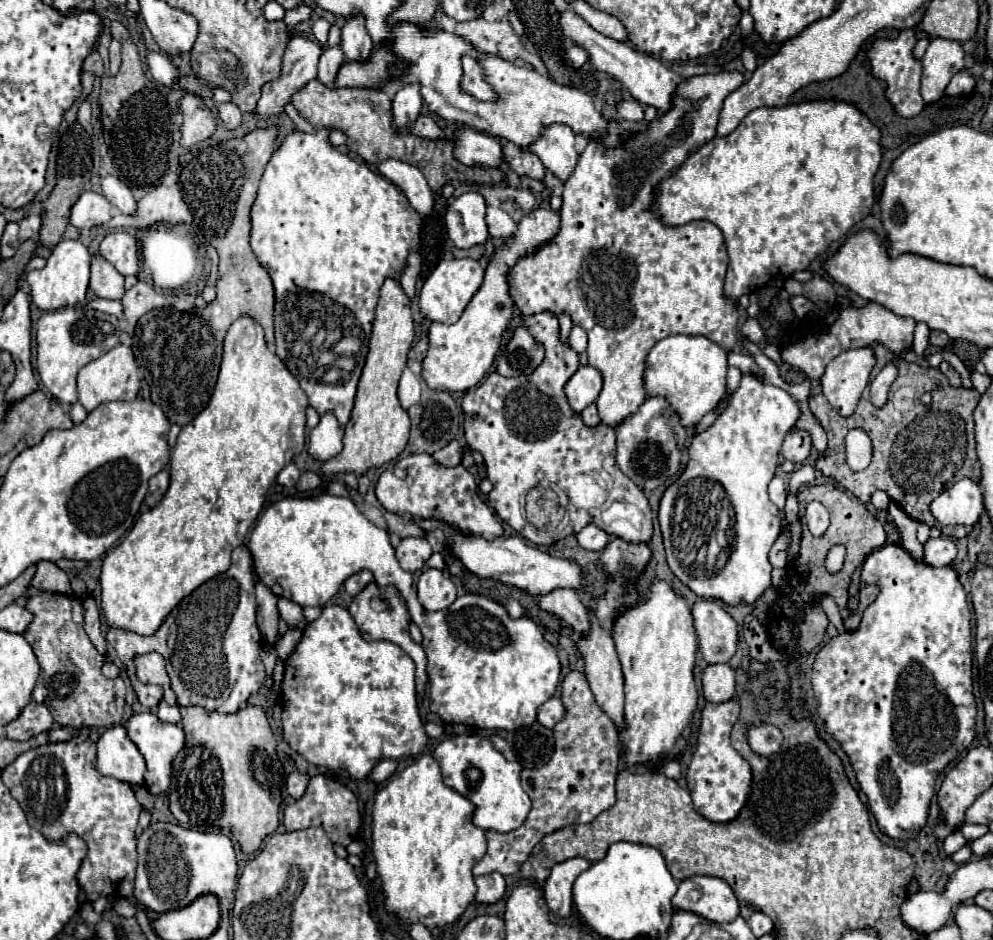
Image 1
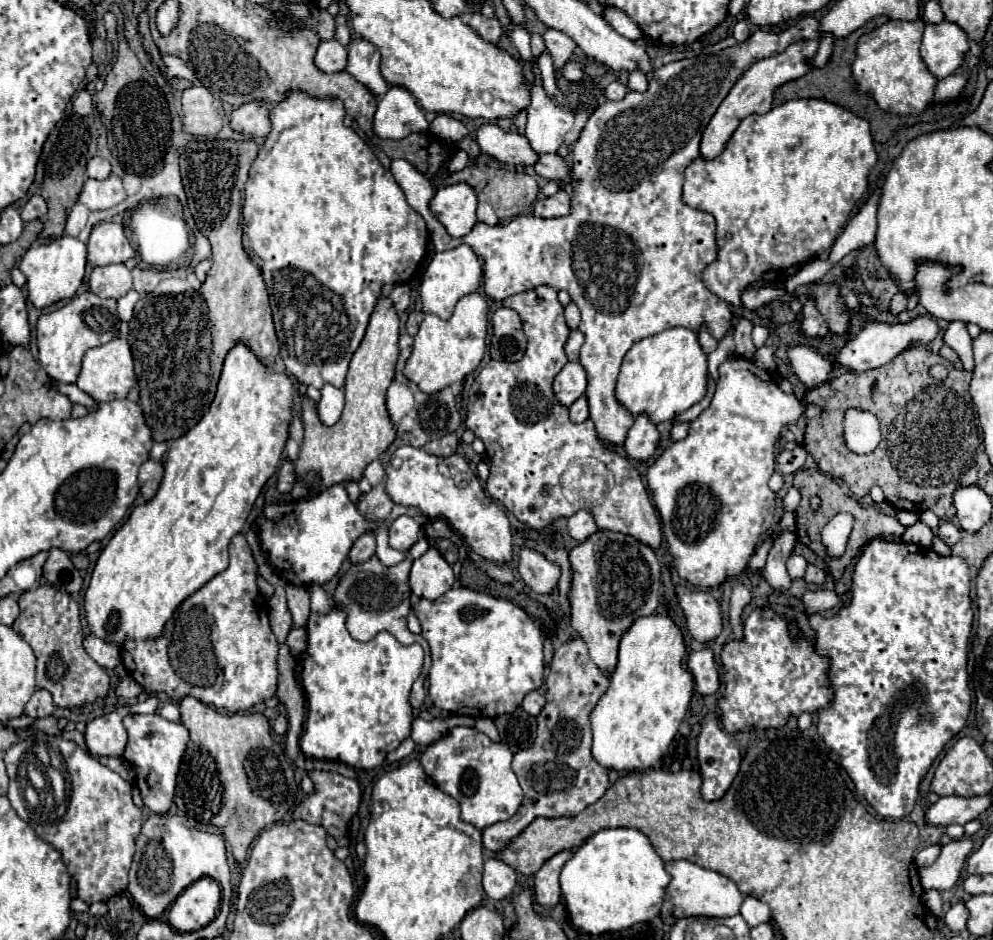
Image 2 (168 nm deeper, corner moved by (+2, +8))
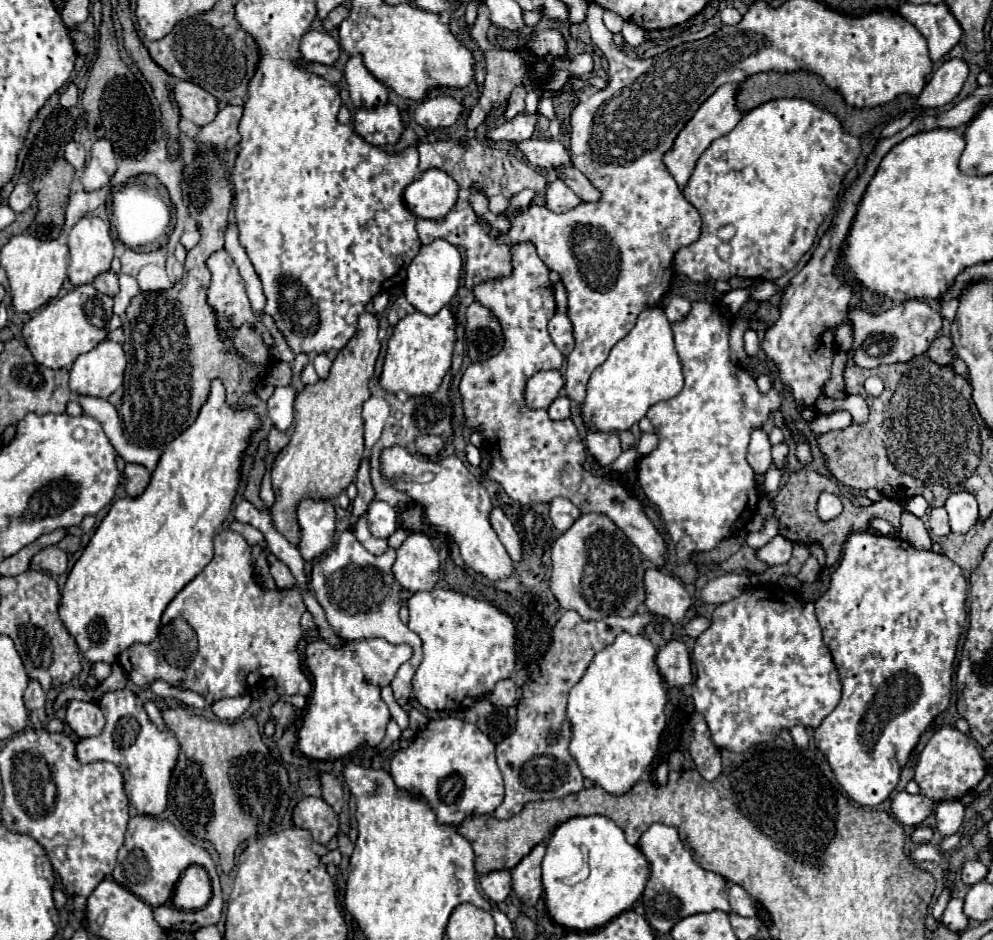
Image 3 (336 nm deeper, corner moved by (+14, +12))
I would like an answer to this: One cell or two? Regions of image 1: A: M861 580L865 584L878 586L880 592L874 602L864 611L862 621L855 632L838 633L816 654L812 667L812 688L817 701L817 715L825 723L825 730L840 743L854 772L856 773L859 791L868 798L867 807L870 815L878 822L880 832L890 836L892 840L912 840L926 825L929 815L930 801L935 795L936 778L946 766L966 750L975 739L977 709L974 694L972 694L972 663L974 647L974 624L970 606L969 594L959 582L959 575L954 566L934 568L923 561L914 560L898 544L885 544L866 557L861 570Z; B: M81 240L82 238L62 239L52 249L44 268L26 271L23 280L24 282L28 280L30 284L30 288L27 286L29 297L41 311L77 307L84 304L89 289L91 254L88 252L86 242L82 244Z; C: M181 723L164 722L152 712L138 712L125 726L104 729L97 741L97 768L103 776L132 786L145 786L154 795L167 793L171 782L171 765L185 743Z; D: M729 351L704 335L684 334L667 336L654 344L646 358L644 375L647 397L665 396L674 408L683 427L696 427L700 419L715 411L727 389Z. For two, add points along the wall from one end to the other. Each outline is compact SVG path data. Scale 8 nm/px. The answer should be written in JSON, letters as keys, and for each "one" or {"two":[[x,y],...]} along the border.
{"A":"one","B":"one","C":{"two":[[125,726],[124,729],[127,737],[135,745],[145,761],[145,785]]},"D":"one"}

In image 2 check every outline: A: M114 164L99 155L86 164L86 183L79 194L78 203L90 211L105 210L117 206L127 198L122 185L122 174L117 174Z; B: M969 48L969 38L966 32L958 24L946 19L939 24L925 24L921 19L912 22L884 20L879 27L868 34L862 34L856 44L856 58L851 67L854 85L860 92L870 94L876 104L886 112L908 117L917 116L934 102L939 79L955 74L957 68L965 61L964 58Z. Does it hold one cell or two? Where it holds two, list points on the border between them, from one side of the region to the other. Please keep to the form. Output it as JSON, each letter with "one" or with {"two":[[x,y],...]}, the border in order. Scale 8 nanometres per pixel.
{"A":{"two":[[114,171],[104,179],[88,178]]},"B":{"two":[[925,24],[919,52],[925,65],[938,79]]}}

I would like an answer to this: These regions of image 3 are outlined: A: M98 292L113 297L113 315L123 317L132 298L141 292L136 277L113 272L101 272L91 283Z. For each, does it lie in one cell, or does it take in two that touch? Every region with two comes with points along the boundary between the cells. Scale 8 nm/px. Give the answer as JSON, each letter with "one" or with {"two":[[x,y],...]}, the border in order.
{"A":{"two":[[119,273],[118,288],[112,296]]}}

